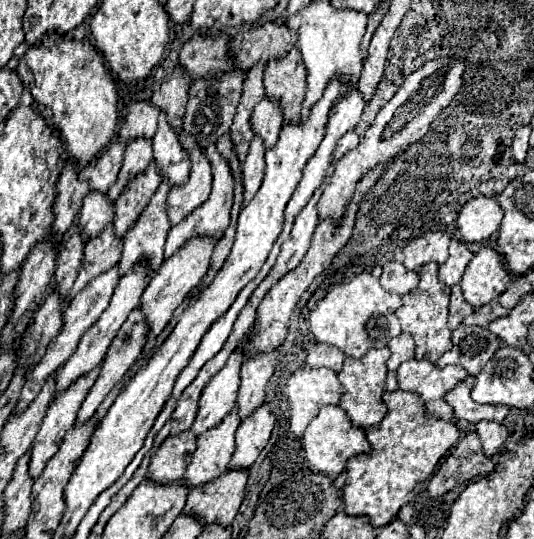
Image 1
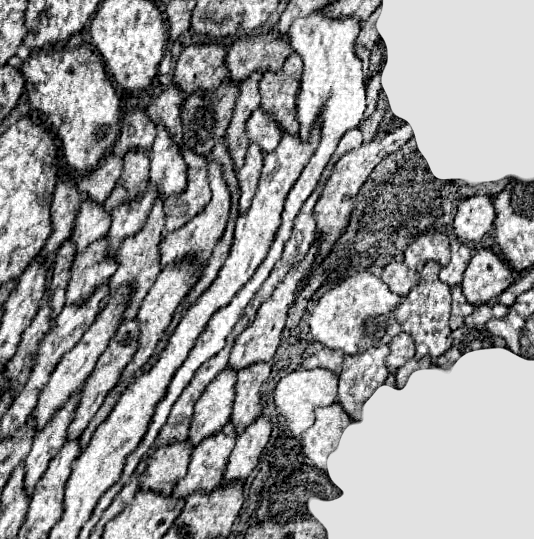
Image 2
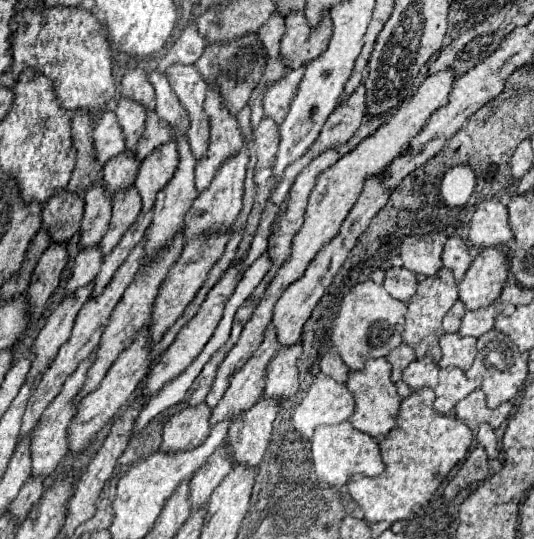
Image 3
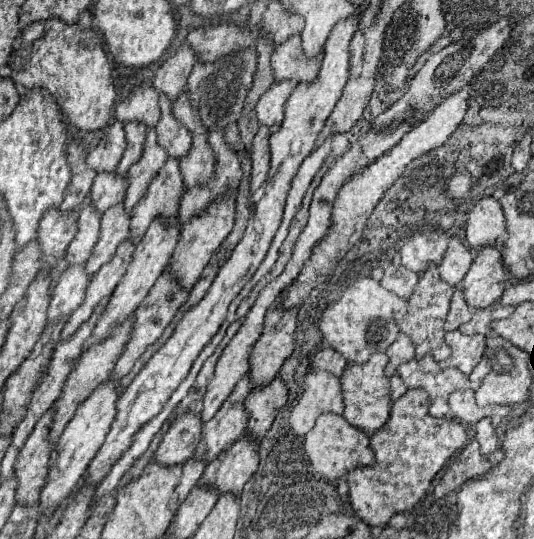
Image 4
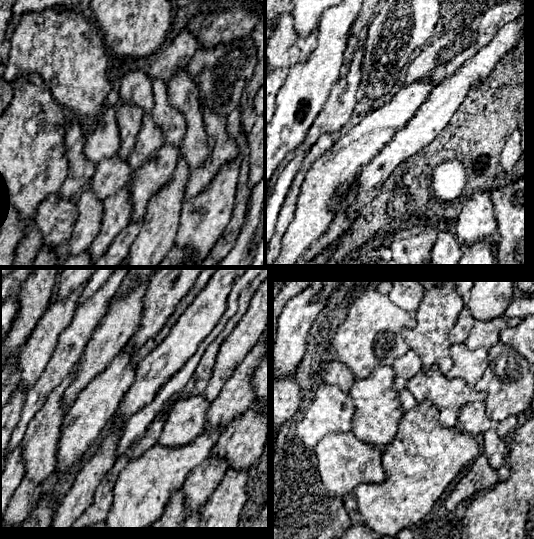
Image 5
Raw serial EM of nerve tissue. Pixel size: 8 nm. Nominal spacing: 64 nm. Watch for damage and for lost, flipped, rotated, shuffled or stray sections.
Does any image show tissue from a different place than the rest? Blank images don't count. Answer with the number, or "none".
none

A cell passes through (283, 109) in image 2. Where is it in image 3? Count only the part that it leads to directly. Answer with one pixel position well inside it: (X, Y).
(302, 42)

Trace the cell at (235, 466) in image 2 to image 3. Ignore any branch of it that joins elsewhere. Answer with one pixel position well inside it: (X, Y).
(282, 381)

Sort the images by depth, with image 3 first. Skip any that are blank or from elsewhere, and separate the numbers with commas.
3, 5, 4, 1, 2

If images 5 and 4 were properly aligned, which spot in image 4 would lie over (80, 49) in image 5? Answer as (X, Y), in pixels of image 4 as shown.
(84, 54)

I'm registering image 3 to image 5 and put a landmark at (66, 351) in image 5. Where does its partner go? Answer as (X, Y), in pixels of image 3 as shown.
(64, 363)

